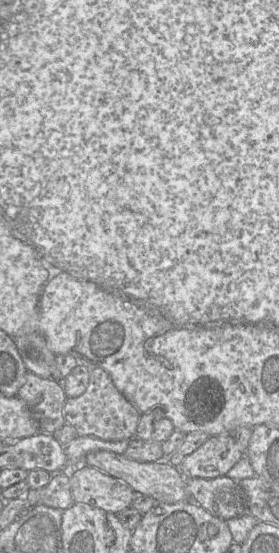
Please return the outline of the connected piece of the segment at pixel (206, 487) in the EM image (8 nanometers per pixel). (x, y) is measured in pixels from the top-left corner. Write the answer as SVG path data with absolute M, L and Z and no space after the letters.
M227 475L214 479L186 478L186 489L190 500L224 521L249 514L244 491Z

